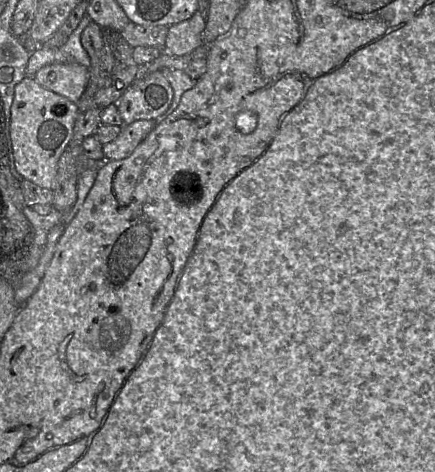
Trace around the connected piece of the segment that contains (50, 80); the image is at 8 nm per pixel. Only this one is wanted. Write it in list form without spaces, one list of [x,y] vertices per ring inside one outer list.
[[[52,63],[40,68],[32,77],[43,87],[77,105],[89,82],[90,71],[77,63]]]

